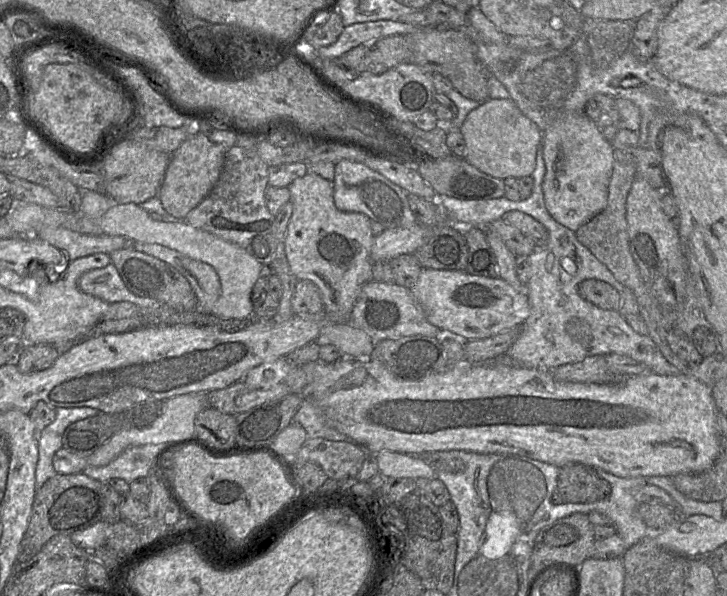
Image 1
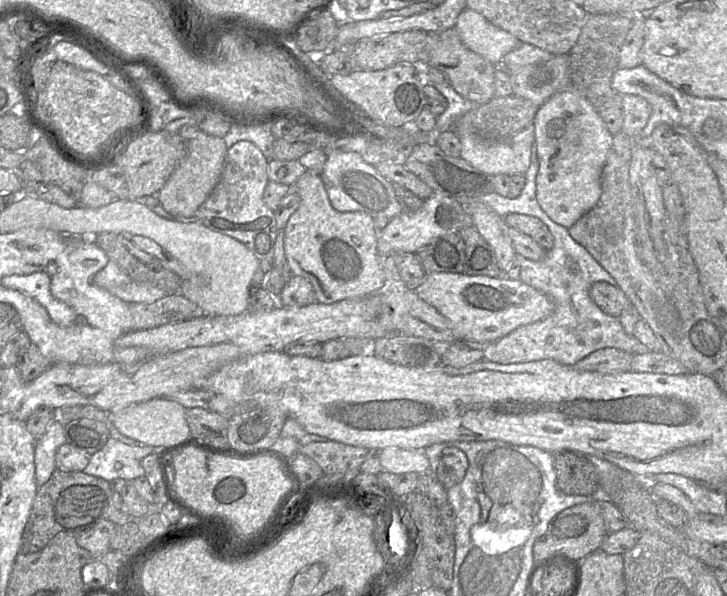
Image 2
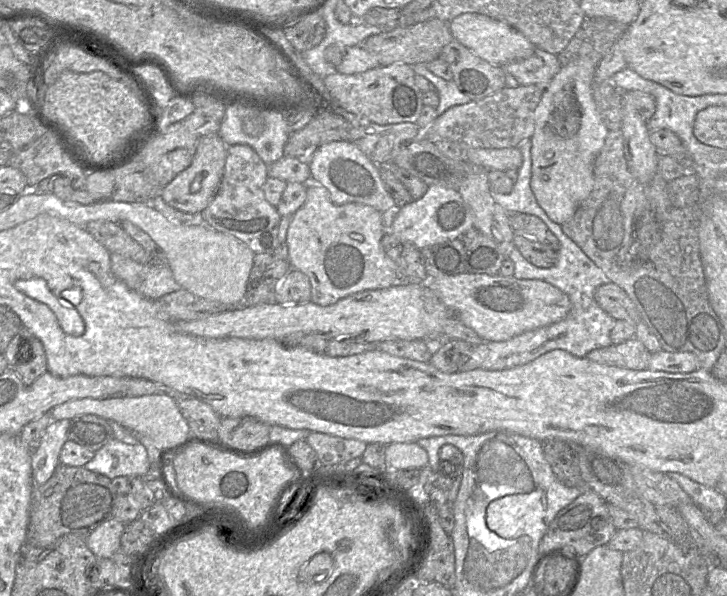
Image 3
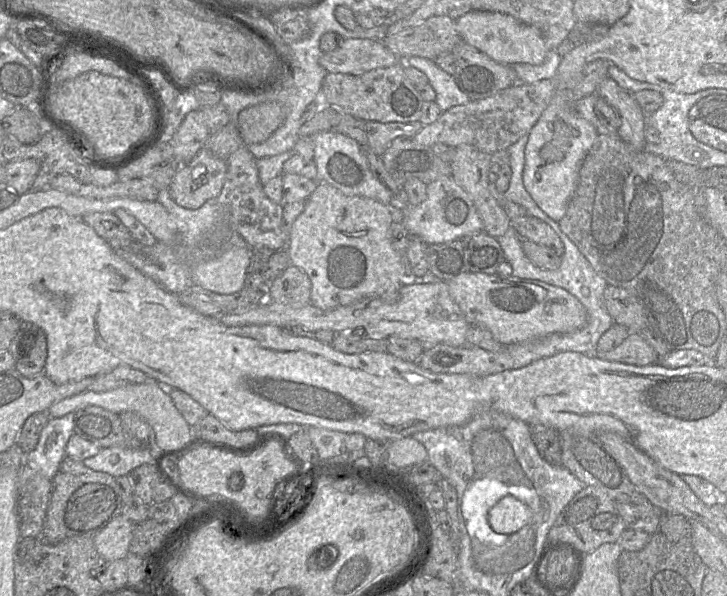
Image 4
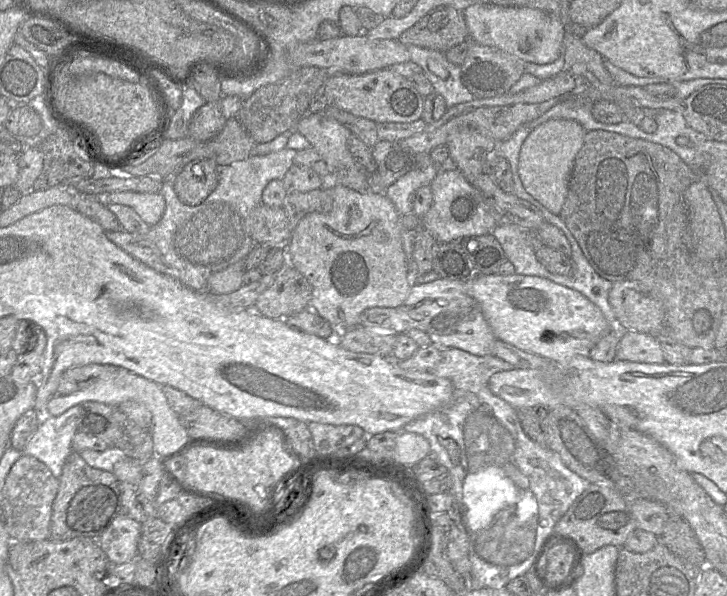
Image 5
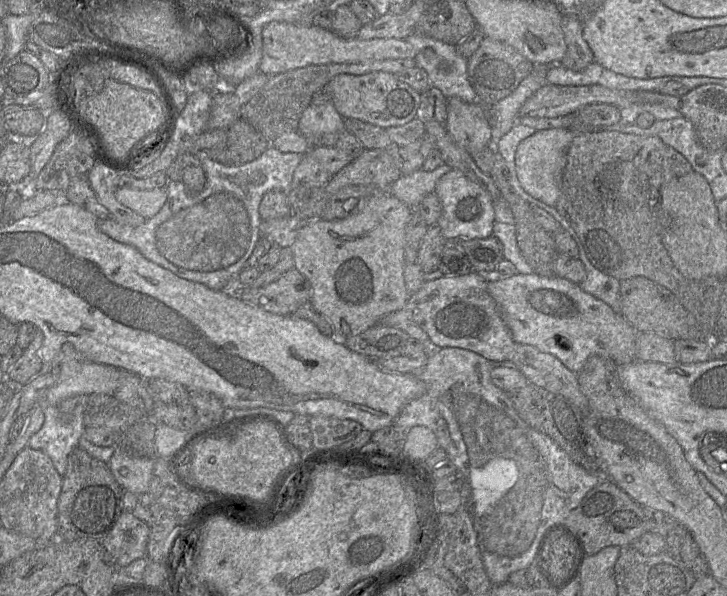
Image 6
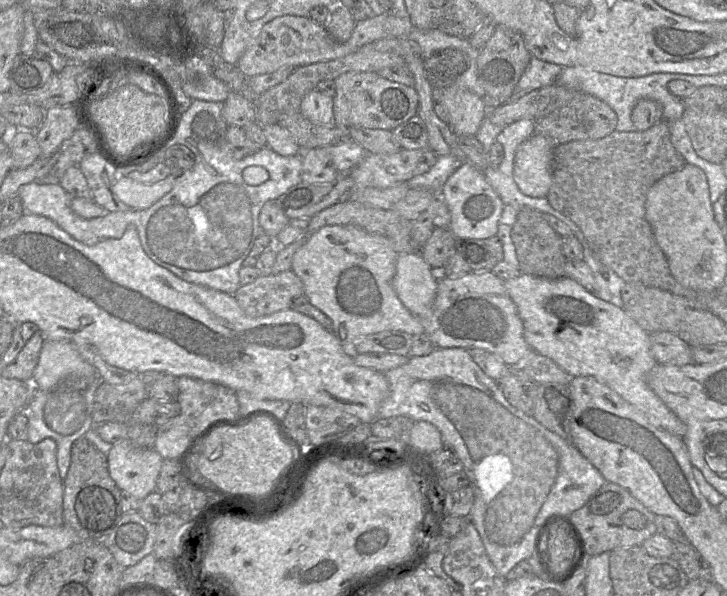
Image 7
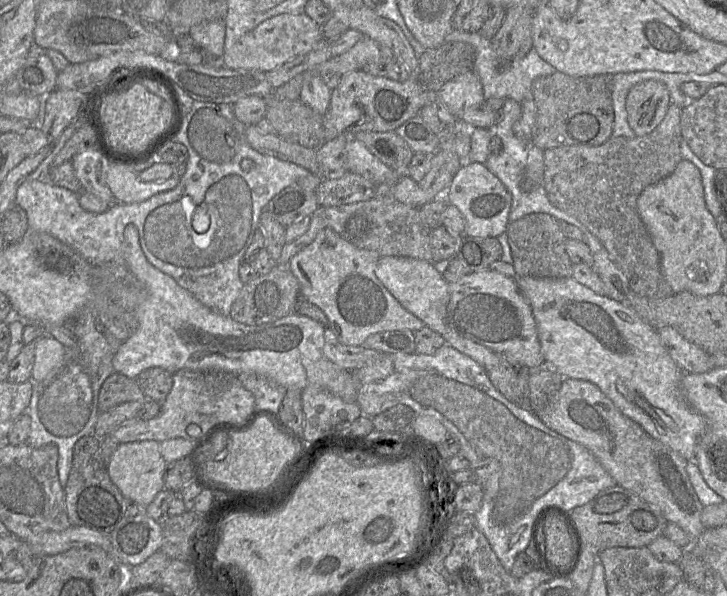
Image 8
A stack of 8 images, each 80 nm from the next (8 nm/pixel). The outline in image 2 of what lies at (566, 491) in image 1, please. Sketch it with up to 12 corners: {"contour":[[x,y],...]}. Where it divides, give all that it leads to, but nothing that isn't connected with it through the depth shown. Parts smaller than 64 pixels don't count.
{"contour":[[553,453],[556,488],[591,495],[599,477],[588,455]]}

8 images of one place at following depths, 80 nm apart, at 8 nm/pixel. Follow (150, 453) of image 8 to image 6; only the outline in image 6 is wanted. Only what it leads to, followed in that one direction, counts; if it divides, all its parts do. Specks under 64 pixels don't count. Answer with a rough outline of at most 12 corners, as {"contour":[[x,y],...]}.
{"contour":[[117,447],[108,462],[120,487],[148,492],[154,457]]}

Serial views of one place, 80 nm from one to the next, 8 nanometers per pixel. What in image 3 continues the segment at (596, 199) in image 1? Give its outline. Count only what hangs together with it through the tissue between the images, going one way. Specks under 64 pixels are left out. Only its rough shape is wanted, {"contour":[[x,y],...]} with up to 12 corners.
{"contour":[[601,55],[562,66],[535,110],[530,187],[559,225],[609,131]]}

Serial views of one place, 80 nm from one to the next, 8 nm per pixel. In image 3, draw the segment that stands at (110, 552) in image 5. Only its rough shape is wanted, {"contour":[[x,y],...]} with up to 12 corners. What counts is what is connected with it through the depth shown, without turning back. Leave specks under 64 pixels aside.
{"contour":[[111,517],[85,537],[98,558],[120,550],[124,523]]}

